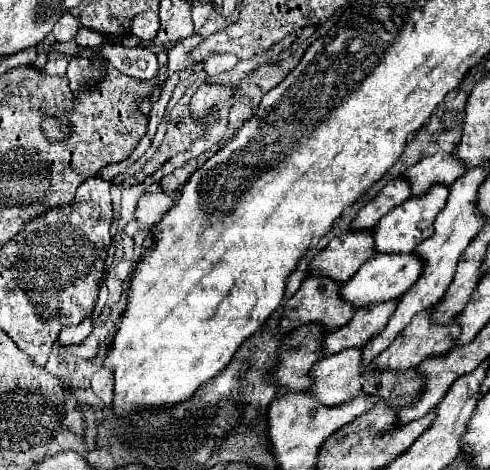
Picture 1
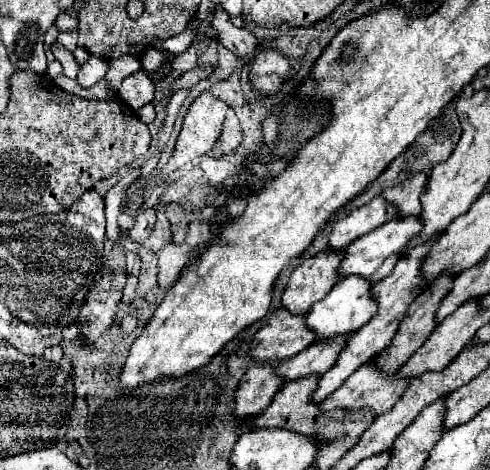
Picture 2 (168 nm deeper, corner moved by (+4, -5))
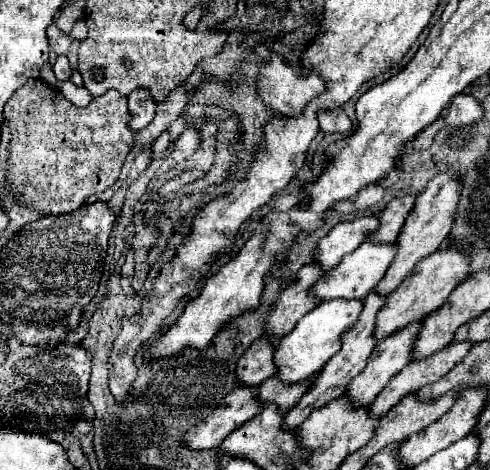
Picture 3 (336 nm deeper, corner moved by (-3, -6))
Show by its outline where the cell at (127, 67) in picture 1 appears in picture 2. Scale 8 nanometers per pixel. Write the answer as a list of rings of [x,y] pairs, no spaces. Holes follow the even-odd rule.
[[[143,69],[127,75],[119,87],[119,95],[121,99],[131,107],[131,109],[139,109],[145,103],[153,101],[153,93],[155,93],[155,81],[149,77],[149,73],[145,73]]]

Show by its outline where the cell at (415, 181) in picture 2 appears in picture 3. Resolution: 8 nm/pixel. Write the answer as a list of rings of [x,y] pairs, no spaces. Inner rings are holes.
[[[414,194],[388,202],[388,206],[378,216],[380,228],[376,232],[372,232],[372,236],[370,236],[372,242],[376,242],[376,244],[394,244],[396,236],[400,234],[400,228],[404,224],[404,216],[408,216],[414,202],[416,202]]]

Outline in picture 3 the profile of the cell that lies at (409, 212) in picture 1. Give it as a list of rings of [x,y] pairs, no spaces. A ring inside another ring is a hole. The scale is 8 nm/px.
[[[366,240],[364,244],[360,244],[360,248],[356,248],[356,252],[344,256],[336,268],[332,268],[330,272],[326,272],[320,278],[320,282],[310,290],[310,294],[318,302],[336,300],[336,298],[364,300],[372,292],[372,288],[378,284],[380,276],[384,276],[384,268],[388,268],[388,264],[392,262],[392,252],[394,250],[396,250],[396,244],[380,246],[380,244],[372,244],[370,240]]]

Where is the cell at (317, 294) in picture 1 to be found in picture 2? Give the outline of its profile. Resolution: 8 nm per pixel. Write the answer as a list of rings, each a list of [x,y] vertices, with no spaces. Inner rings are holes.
[[[281,307],[271,313],[269,321],[253,337],[249,355],[255,361],[281,361],[315,341],[317,335],[307,327],[307,313],[293,315]]]

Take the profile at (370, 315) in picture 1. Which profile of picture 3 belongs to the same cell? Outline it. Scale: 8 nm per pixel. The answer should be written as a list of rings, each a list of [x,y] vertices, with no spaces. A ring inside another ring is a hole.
[[[276,376],[268,378],[264,384],[260,384],[260,388],[256,388],[256,398],[260,402],[270,402],[276,404],[280,412],[288,412],[296,400],[302,396],[304,386],[308,386],[312,380],[312,376],[306,380],[306,384],[280,384],[280,380],[276,380]]]

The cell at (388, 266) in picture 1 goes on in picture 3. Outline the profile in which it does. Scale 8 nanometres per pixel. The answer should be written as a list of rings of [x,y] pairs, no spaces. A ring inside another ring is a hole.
[[[330,300],[318,304],[312,312],[308,312],[292,332],[288,332],[274,350],[274,364],[278,368],[278,380],[284,384],[304,382],[308,376],[320,372],[320,368],[328,362],[328,356],[336,352],[336,344],[340,344],[340,332],[348,328],[348,324],[356,322],[360,316],[362,302],[360,300]]]

